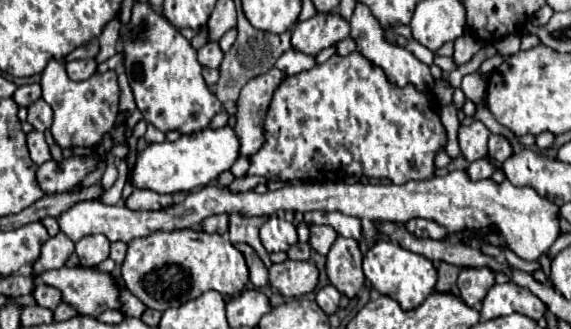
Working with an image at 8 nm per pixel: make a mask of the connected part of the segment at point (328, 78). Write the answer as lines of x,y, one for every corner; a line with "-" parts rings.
356,51
346,55
346,57
332,55
324,65
316,65
310,71
304,71
304,73
298,73
298,75
292,75
292,77
284,77
282,85
276,89
276,93
272,97
272,103
270,103
266,123
264,123
264,137
266,137
266,143
262,145
262,149
254,157
250,157
248,173
228,185
228,189
232,189
232,193
246,193
248,189
254,189
258,183
268,183
268,181
312,181
312,183
316,183
316,181
326,181
326,179
340,179
344,173
348,173
348,175
368,175
368,177
376,177
376,179
390,179
392,183
402,185
404,181
410,181
410,179
428,179
428,177
432,177
432,173
434,173
434,155
440,147
446,145
446,131
440,123
438,105
434,103
432,93
430,91
420,93
412,85
406,85
404,89
394,87
392,83
386,81
386,75
380,67
374,67
370,61
366,61

